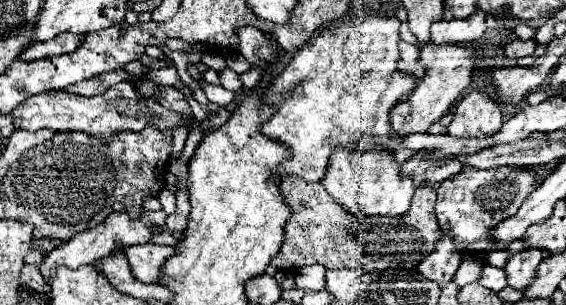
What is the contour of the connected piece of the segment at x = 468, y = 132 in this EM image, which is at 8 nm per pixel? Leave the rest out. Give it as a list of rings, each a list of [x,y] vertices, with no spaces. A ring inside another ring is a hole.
[[[471,92],[461,98],[455,106],[453,120],[447,128],[451,136],[487,136],[499,130],[503,124],[503,116],[499,104],[487,92]]]

